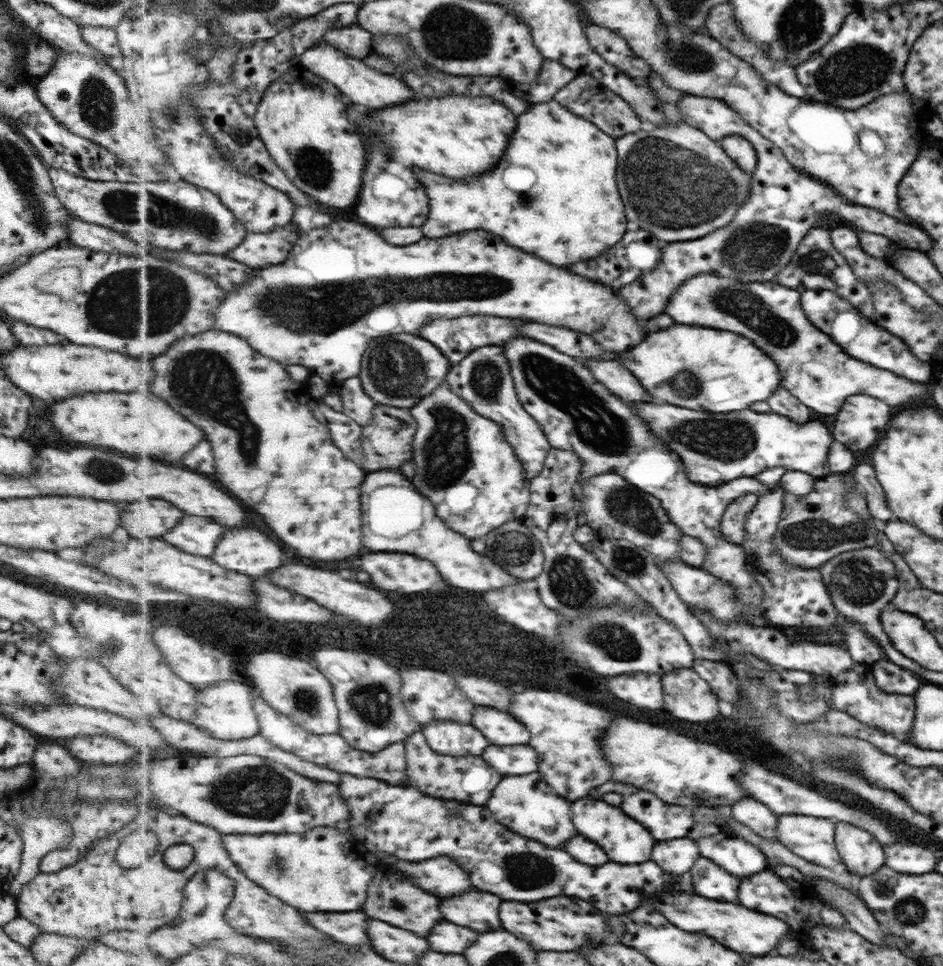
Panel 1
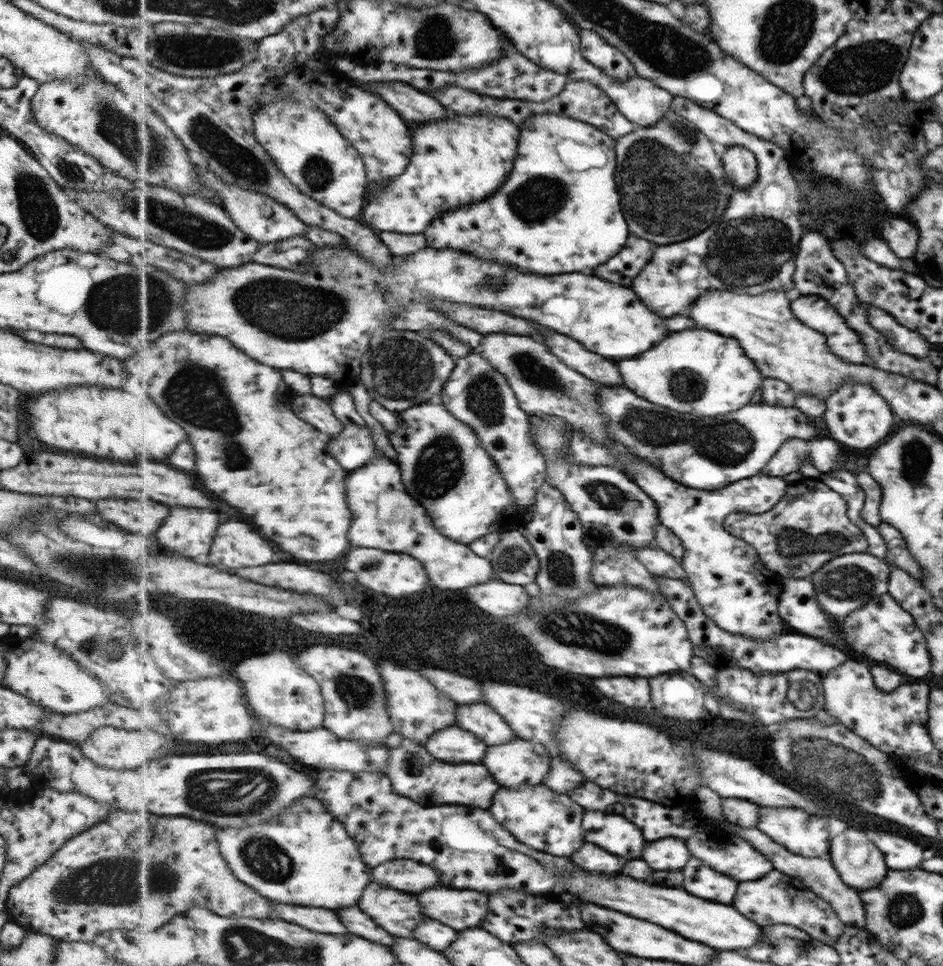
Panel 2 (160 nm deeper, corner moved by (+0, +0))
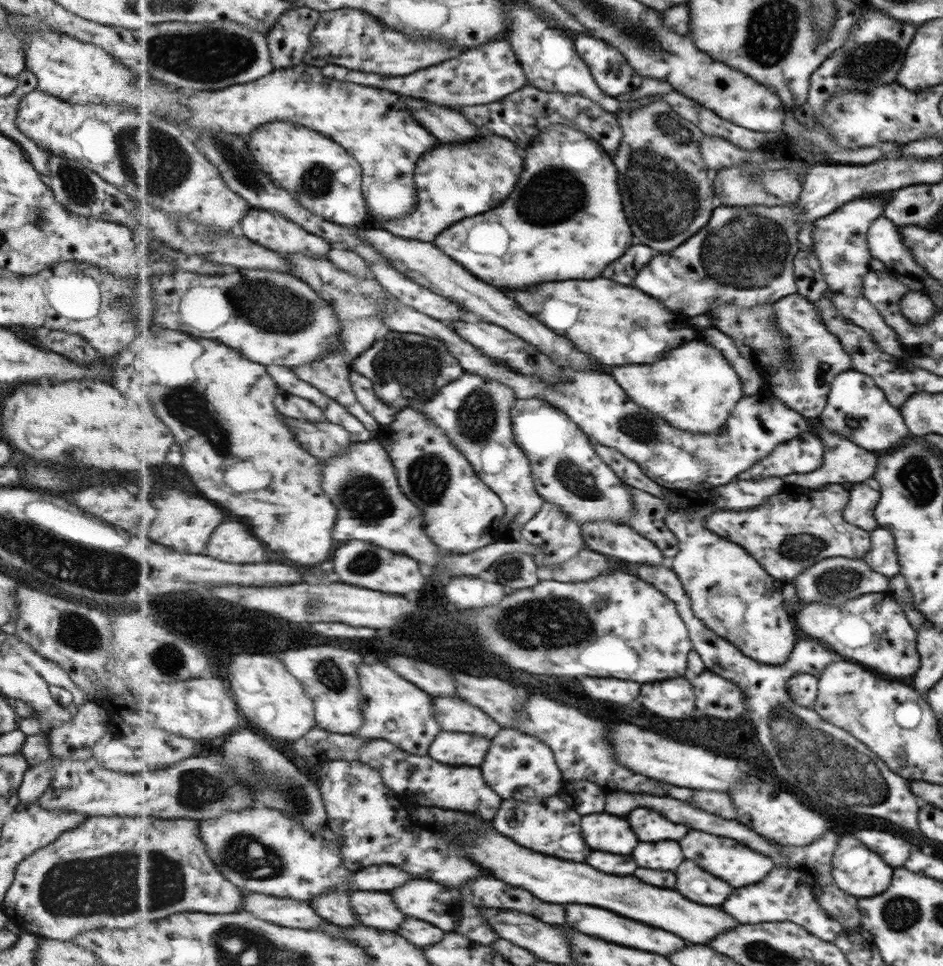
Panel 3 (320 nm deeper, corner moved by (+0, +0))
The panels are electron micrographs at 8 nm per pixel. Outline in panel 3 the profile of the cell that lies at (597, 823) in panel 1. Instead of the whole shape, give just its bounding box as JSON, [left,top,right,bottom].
[583,814,639,854]

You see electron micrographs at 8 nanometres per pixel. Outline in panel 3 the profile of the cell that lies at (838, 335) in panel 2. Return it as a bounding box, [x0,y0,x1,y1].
[763,292,850,418]

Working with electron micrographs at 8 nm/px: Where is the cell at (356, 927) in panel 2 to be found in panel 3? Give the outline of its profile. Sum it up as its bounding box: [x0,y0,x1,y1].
[309,892,363,928]

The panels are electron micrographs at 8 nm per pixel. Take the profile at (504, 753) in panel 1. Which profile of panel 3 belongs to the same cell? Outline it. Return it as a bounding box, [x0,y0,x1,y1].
[481,727,565,804]

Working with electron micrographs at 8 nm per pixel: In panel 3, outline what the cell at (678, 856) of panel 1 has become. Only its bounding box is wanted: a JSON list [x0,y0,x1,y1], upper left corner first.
[633,842,685,870]

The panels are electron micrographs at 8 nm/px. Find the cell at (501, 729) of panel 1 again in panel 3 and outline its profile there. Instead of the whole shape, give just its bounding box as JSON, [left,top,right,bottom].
[433,697,504,740]

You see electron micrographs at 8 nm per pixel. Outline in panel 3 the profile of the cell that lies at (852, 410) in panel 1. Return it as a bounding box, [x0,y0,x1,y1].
[819,368,910,450]

